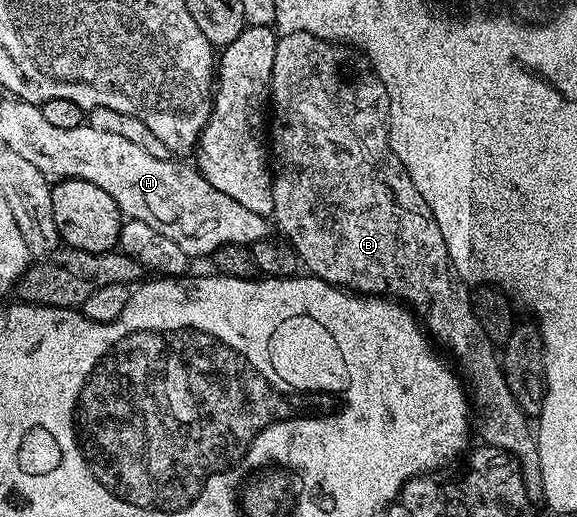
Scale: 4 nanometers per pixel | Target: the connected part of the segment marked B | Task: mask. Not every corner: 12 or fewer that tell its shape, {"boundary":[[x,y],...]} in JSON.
{"boundary":[[280,35],[274,209],[299,262],[403,301],[483,442],[540,491],[533,428],[388,139],[354,47]]}

